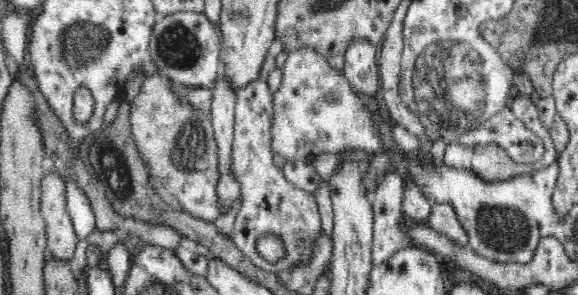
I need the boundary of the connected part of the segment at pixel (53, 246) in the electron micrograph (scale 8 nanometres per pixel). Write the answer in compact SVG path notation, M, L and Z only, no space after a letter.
M58 173L44 176L40 198L39 211L45 222L48 257L72 263L79 239L66 208L66 191Z

